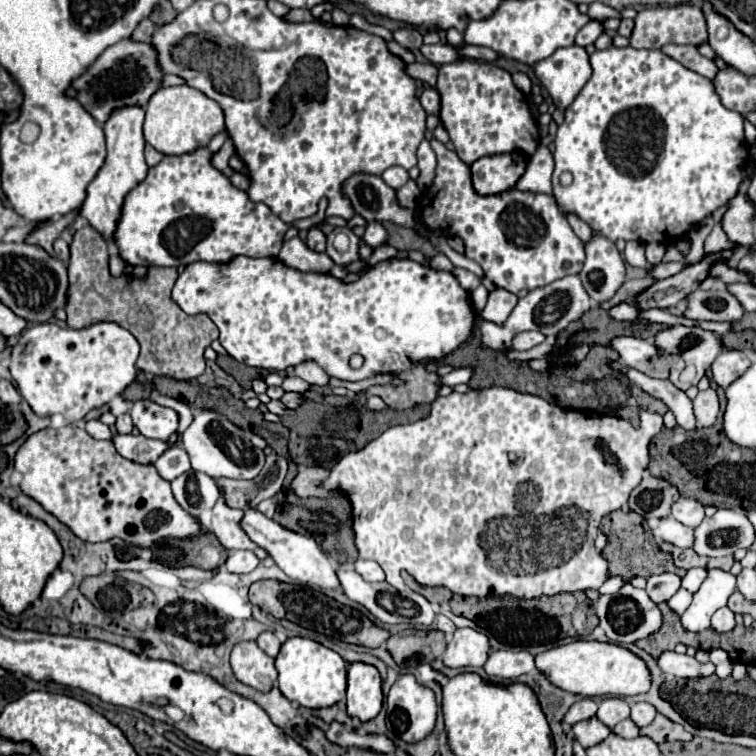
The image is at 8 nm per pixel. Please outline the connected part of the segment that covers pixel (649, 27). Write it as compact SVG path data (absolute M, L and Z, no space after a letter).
M676 5L676 7L648 7L636 15L636 27L630 37L634 49L660 49L666 43L688 43L700 47L708 43L706 19L698 5Z

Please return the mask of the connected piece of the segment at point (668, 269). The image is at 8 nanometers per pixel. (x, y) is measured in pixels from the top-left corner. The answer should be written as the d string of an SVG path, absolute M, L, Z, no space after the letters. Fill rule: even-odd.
M658 263L658 265L654 265L652 277L654 279L666 279L670 275L676 275L682 269L684 269L684 263Z

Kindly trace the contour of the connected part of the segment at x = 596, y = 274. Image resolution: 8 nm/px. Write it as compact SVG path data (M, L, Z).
M594 233L594 241L586 245L586 261L580 275L586 293L594 305L600 305L612 299L626 281L626 265L616 245Z

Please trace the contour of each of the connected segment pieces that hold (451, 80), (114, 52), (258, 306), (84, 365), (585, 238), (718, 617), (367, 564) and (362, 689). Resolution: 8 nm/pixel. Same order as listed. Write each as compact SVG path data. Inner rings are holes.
M462 59L440 67L436 91L442 99L440 121L464 163L470 165L486 155L512 151L522 151L524 155L532 157L540 143L538 125L530 113L526 95L516 89L508 71L486 61Z
M122 39L110 45L90 69L80 75L72 87L80 93L76 99L86 107L86 111L100 123L110 117L116 107L122 105L146 105L146 101L158 91L162 79L162 71L158 69L156 53L150 43L134 43L130 39Z
M236 255L226 263L208 263L208 261L194 261L190 265L186 265L186 269L178 275L174 287L172 287L172 301L186 313L186 315L198 315L204 313L212 319L212 323L218 327L220 335L218 341L220 345L226 349L226 353L230 357L234 357L238 363L246 363L250 367L258 367L258 369L268 369L268 371L284 371L288 367L296 367L304 361L316 361L330 377L336 379L344 379L344 381L362 381L368 377L374 377L378 373L402 373L422 361L436 361L436 359L444 359L446 355L450 355L458 345L462 345L464 341L470 339L472 329L474 329L474 321L476 321L476 313L474 313L474 305L472 305L472 297L466 289L460 287L458 279L452 273L446 271L436 271L430 265L422 265L416 263L412 259L386 259L376 263L374 267L370 267L358 281L352 283L344 283L342 279L336 279L330 273L316 273L316 271L298 271L292 269L288 265L284 265L278 257L246 257L246 255ZM354 353L360 353L364 357L364 365L360 369L352 369L350 367L350 357Z
M42 323L28 327L6 343L12 349L10 375L32 411L42 417L60 413L68 421L78 421L90 409L106 405L112 395L122 395L136 379L140 345L126 329L114 323L98 323L80 331Z
M566 217L566 219L570 221L570 227L574 229L574 233L582 243L588 243L592 239L592 229L584 221L578 221L578 217Z
M728 607L718 609L718 613L714 613L712 617L712 629L718 633L726 633L734 629L734 613Z
M356 559L354 569L366 579L366 581L384 581L384 573L382 567L376 561L364 561L364 559Z
M352 663L348 669L348 715L364 721L374 719L382 709L382 679L376 667Z

